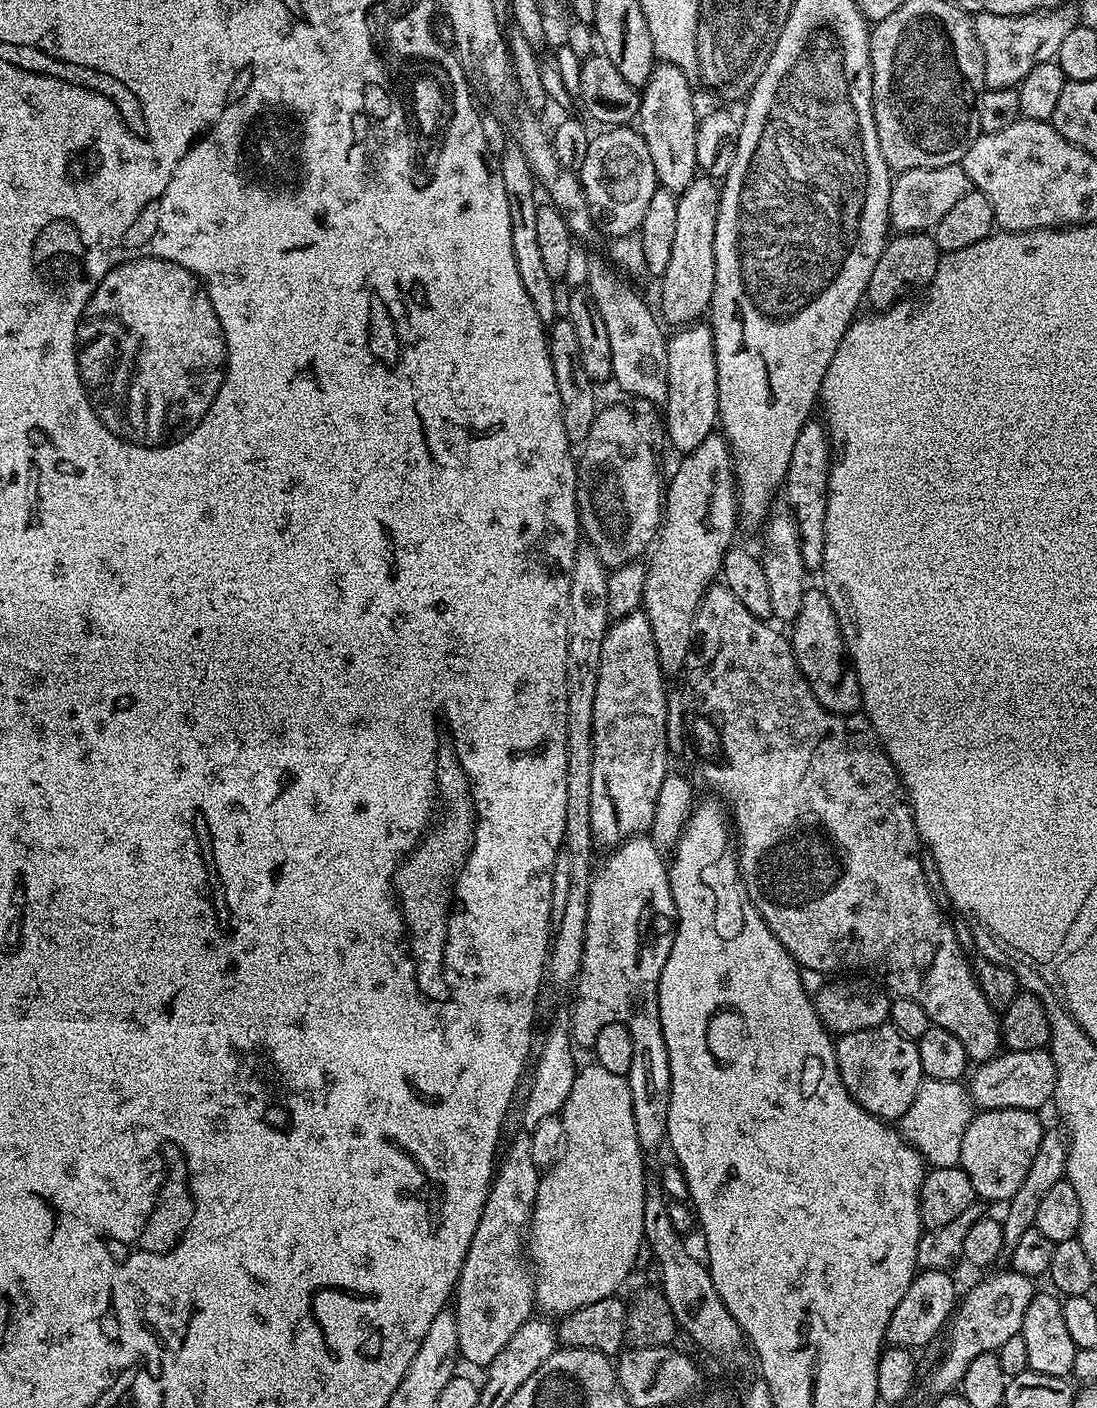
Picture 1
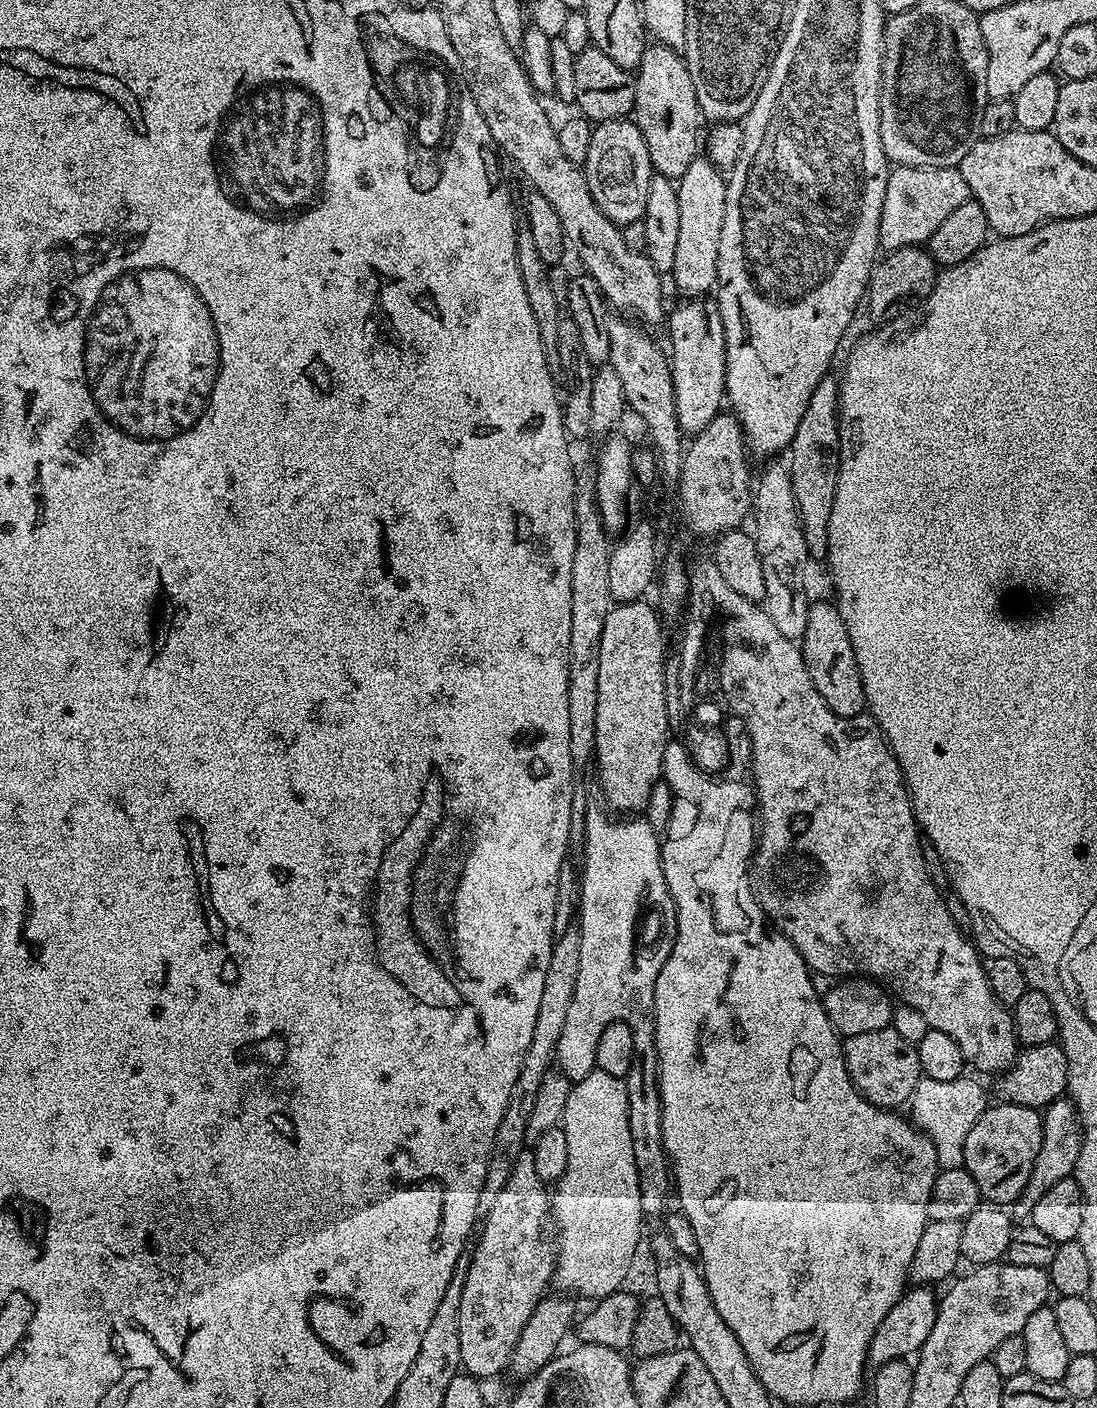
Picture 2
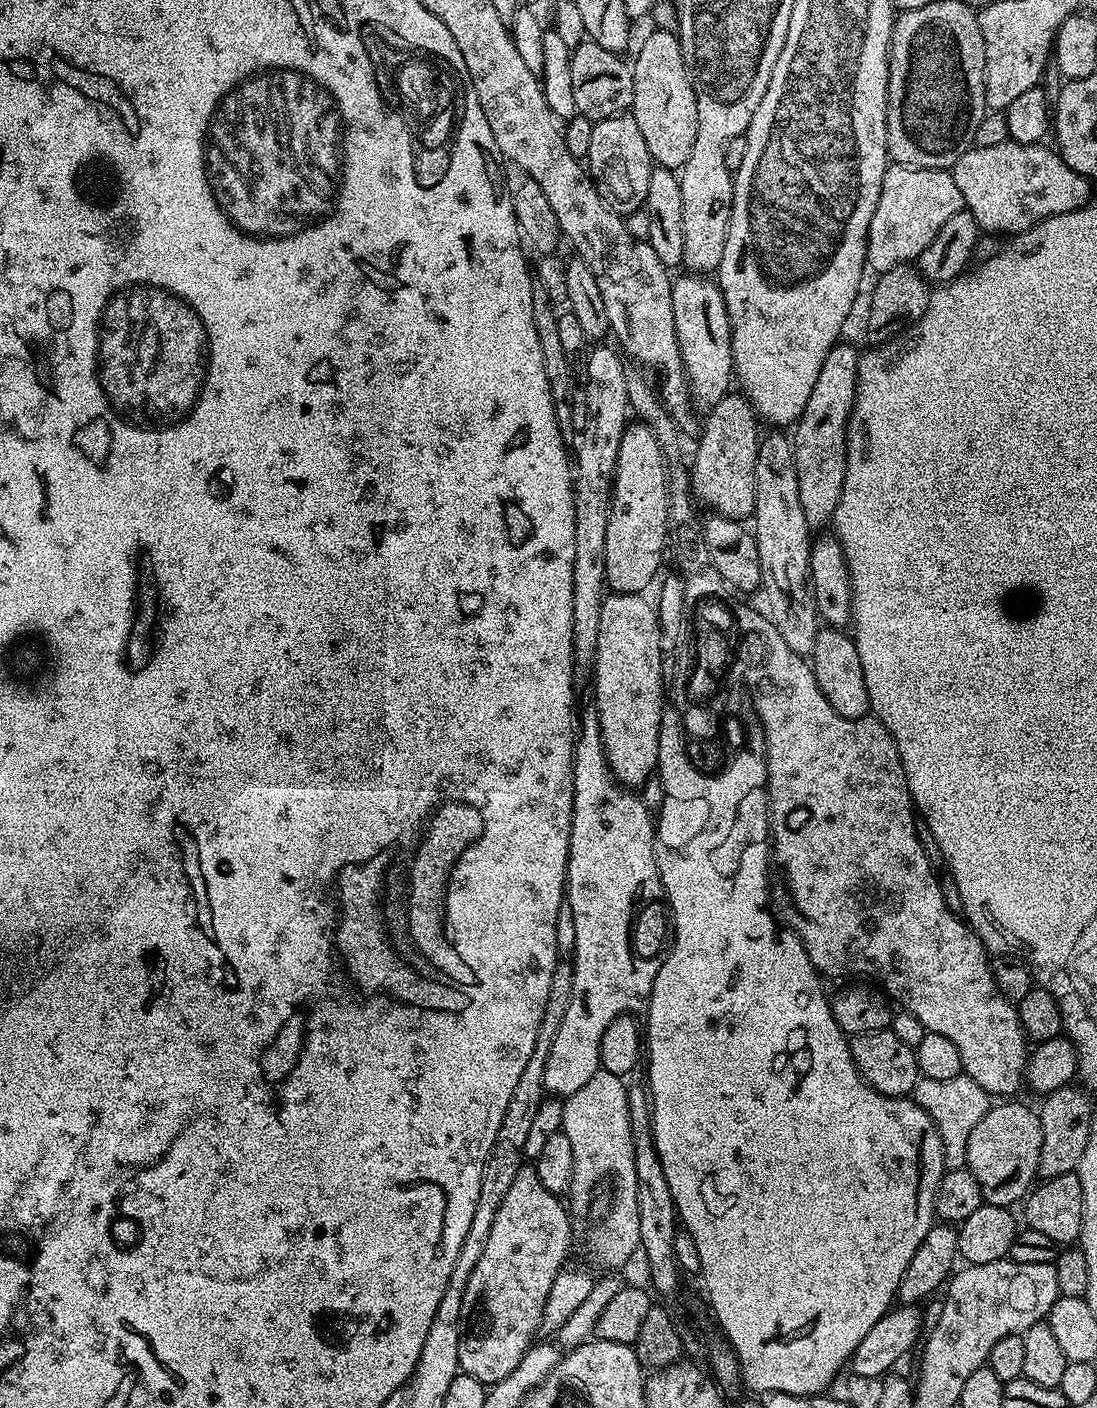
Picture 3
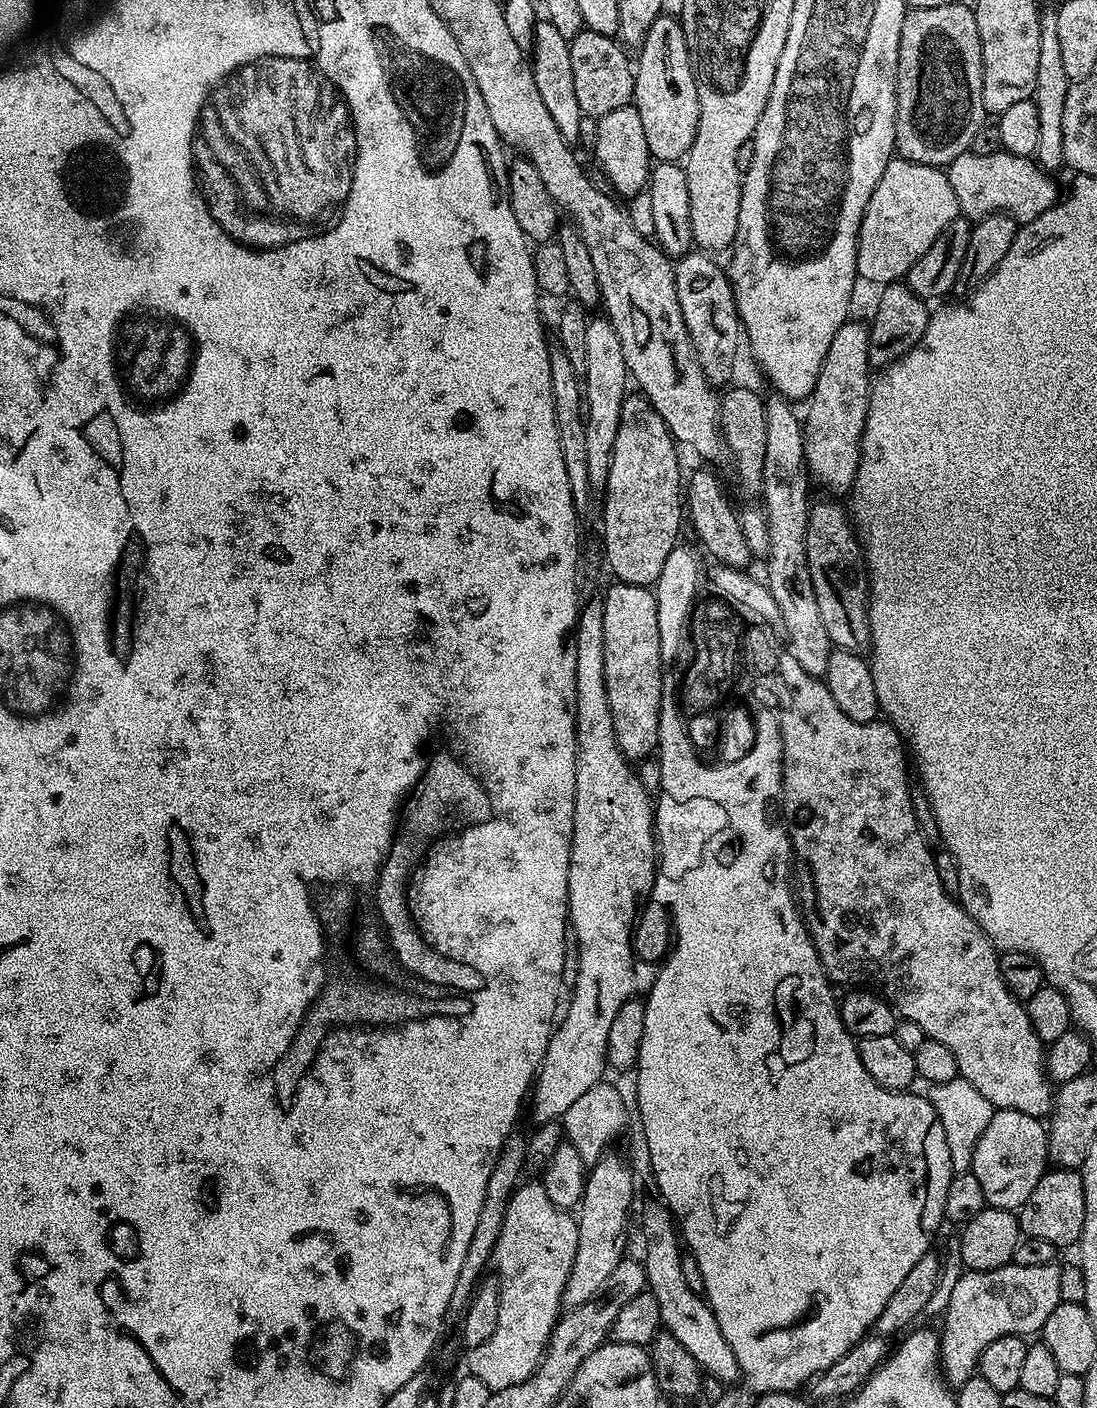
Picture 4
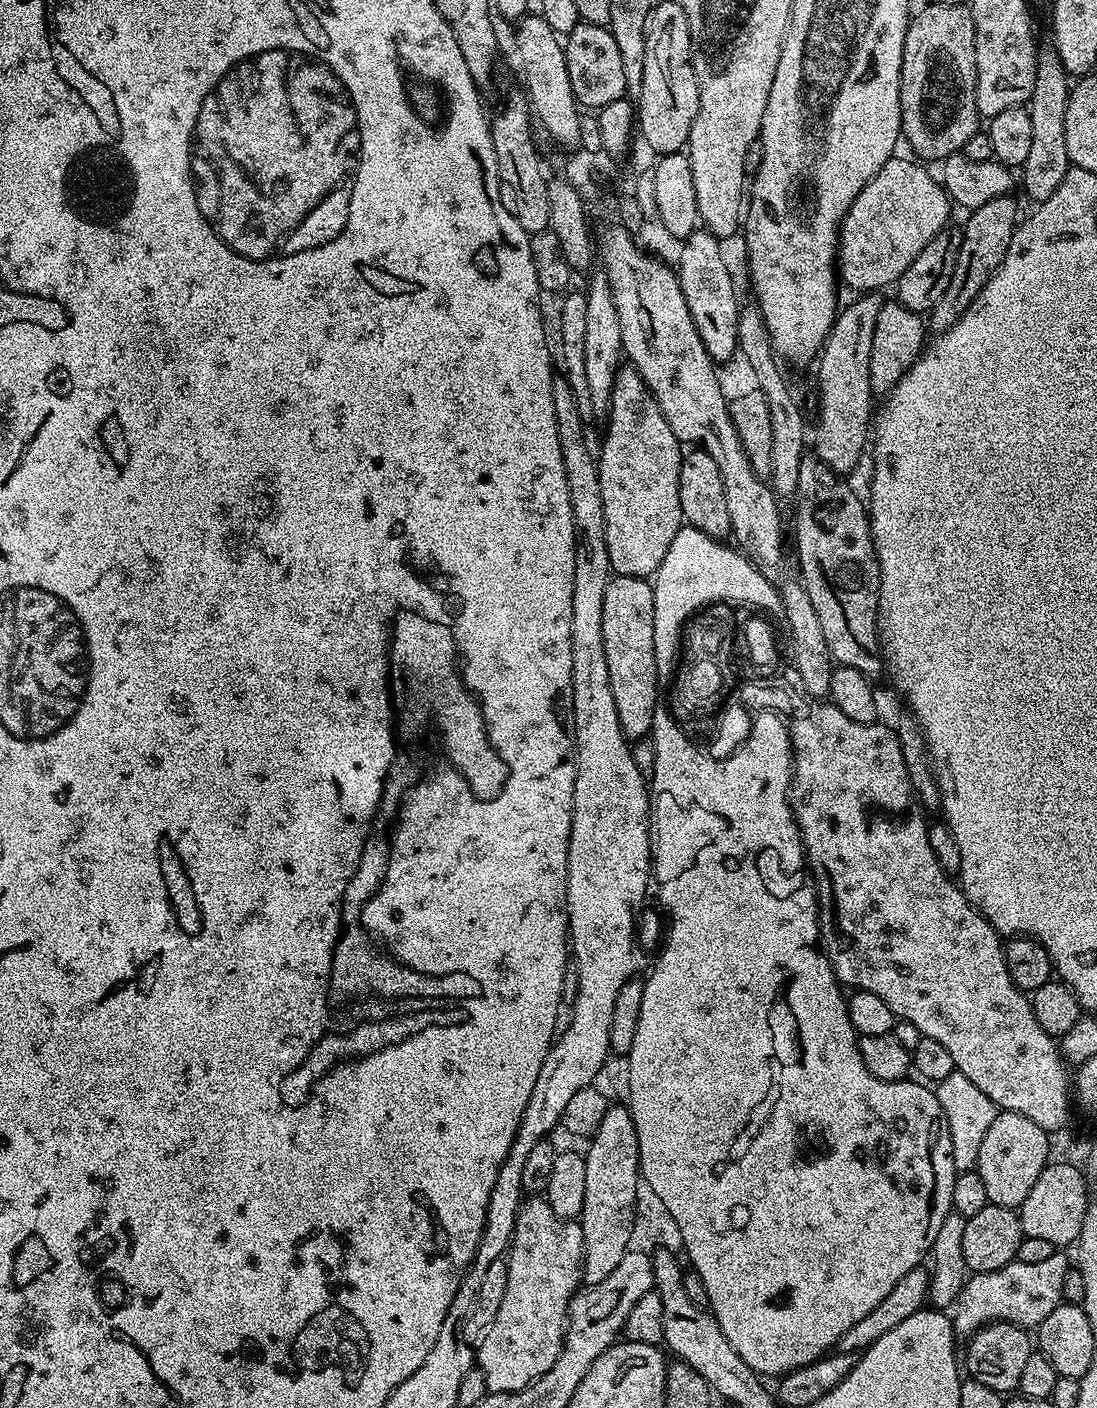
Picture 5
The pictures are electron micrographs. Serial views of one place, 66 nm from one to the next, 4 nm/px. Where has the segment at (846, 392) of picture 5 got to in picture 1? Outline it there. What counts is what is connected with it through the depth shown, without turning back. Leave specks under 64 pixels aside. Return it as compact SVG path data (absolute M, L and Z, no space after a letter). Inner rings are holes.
M810 418L802 430L798 430L798 439L794 442L790 466L782 485L783 499L797 522L802 562L809 573L819 573L824 567L822 554L826 554L826 498L831 468L832 446L828 443L827 427L819 419Z

